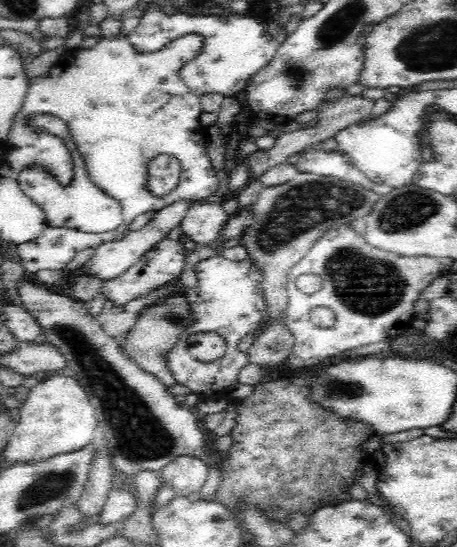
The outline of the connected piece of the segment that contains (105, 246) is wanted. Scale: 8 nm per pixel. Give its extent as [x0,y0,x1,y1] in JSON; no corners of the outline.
[59,201,192,293]

